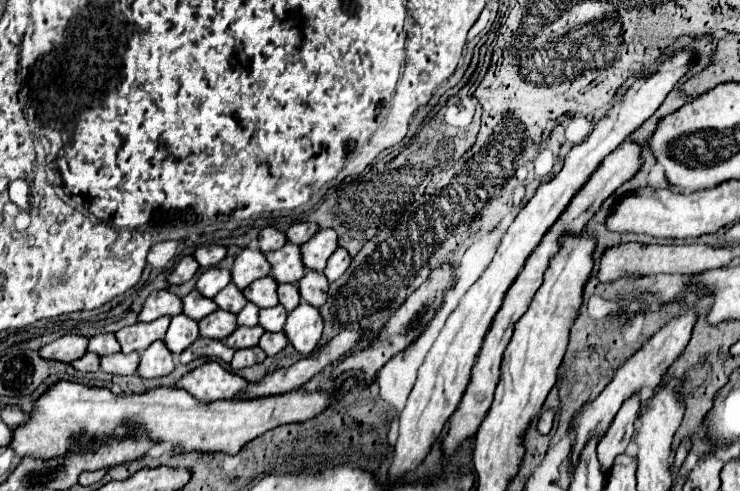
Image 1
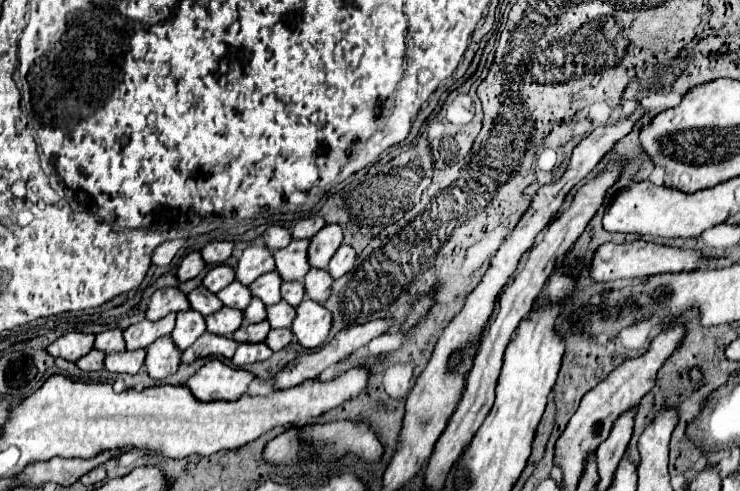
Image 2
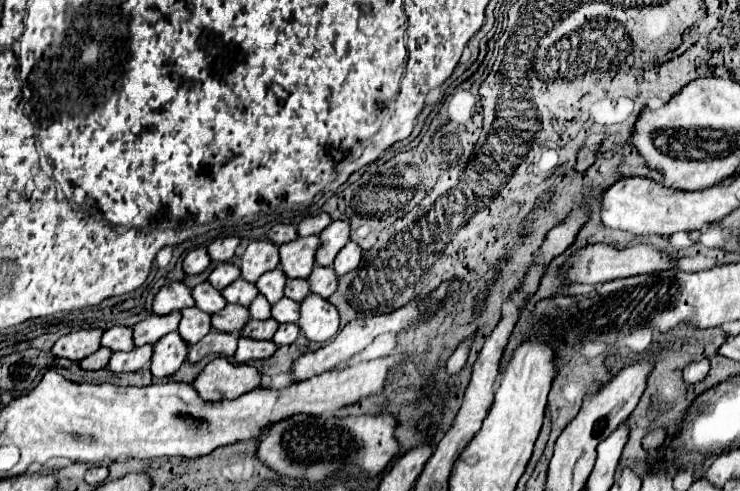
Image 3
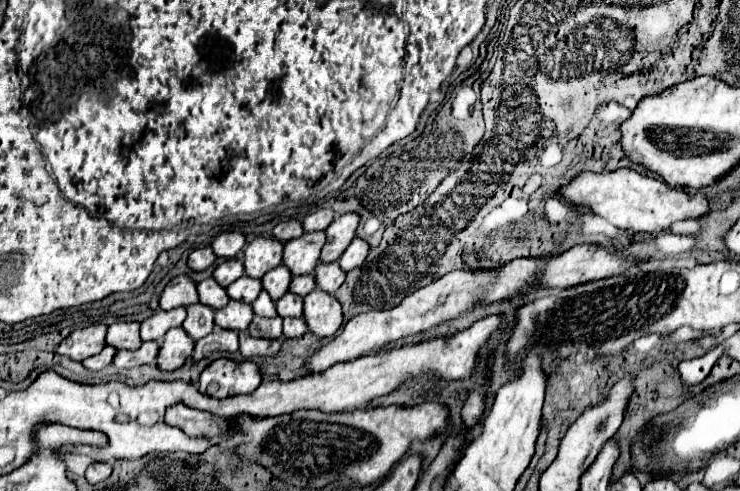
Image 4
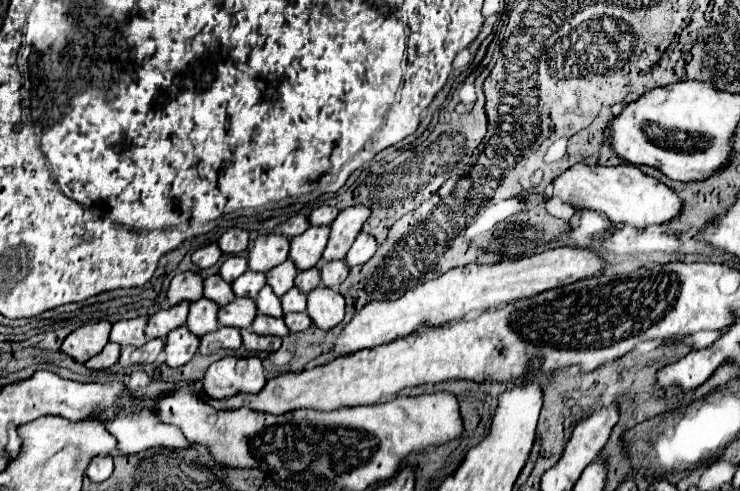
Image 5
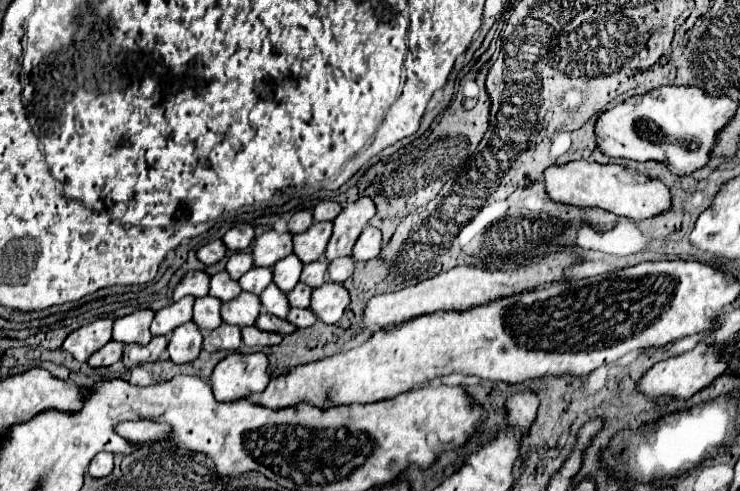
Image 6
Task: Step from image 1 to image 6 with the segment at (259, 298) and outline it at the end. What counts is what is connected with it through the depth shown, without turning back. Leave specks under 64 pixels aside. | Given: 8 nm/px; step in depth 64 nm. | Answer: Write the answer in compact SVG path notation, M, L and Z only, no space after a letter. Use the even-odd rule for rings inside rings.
M288 254L286 258L282 258L274 264L274 282L280 286L280 290L290 292L300 282L302 268L304 268L304 264L298 260L298 256Z

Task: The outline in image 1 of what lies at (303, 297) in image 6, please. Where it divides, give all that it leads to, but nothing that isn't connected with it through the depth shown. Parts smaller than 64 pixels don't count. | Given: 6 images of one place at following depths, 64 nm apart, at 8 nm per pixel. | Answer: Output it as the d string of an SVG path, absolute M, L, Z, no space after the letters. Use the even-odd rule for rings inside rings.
M282 304L274 306L274 308L264 308L260 310L260 324L268 330L268 332L280 332L284 328L288 320L288 310L282 308Z

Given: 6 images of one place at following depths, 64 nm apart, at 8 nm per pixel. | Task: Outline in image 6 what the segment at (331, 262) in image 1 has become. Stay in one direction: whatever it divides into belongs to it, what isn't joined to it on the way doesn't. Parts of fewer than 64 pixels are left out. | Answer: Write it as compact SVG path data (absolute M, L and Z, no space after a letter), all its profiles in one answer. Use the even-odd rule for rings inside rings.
M366 226L352 250L352 258L358 262L372 260L380 254L380 244L382 244L382 232L374 226Z

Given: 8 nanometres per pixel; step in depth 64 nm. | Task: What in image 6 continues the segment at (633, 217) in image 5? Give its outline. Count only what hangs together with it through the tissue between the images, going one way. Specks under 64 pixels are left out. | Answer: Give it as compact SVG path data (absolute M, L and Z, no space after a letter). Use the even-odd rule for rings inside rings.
M576 160L566 164L552 164L544 170L544 190L550 200L576 204L576 206L598 206L616 216L626 216L632 220L644 220L656 216L670 206L668 188L642 172L622 168L618 164L596 164L588 160Z

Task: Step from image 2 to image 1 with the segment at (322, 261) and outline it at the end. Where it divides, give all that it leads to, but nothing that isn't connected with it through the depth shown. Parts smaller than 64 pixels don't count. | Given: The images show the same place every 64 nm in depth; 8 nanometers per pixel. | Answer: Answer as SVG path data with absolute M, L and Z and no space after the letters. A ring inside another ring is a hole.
M320 228L306 244L302 244L302 260L308 270L324 270L328 258L338 248L338 234L334 228Z

